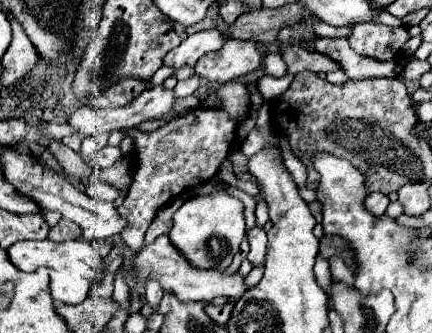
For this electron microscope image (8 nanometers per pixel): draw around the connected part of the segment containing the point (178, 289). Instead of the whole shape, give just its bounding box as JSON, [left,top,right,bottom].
[133,235,247,301]

